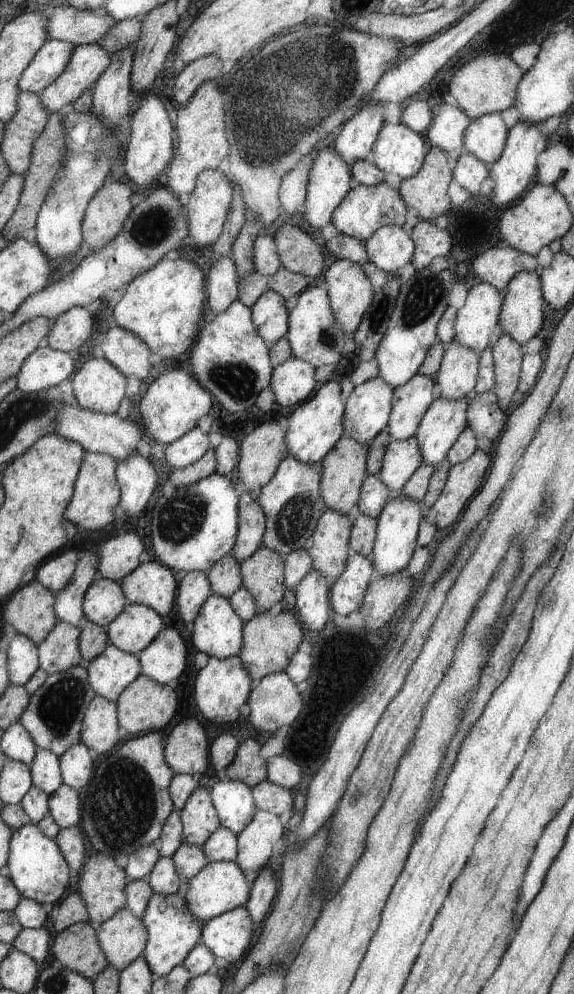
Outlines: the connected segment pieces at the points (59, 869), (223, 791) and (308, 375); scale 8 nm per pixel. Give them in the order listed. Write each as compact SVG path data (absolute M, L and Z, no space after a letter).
M29 823L18 828L11 847L10 876L18 886L22 898L36 900L38 904L58 904L68 888L68 863L62 855L57 842L50 840L38 828L37 824Z
M220 779L212 788L212 800L221 827L234 834L242 833L258 812L253 788L240 780Z
M291 357L274 370L270 388L280 406L301 405L316 390L314 367L300 358Z

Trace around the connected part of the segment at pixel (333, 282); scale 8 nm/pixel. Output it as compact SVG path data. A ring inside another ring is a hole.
M338 259L328 266L324 278L333 315L341 323L342 330L352 337L372 304L376 292L372 280L364 266L348 259Z

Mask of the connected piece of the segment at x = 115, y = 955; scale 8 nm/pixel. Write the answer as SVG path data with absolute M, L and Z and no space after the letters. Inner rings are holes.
M128 908L118 910L113 918L102 922L95 930L109 966L114 966L118 972L137 961L148 945L149 932L142 919L136 918Z

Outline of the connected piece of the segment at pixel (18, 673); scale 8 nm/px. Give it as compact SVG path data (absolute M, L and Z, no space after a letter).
M17 635L8 646L10 678L13 685L25 687L40 666L38 646L25 635Z

